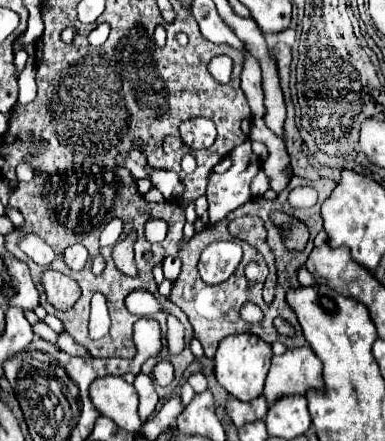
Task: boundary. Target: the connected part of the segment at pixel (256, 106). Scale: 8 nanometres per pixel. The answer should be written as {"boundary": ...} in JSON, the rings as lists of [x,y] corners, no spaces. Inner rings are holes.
{"boundary":[[[246,51],[244,53],[244,71],[242,71],[242,91],[246,95],[248,105],[252,107],[252,117],[254,119],[262,119],[264,115],[264,107],[262,107],[262,77],[260,77],[260,65],[258,61]]]}

